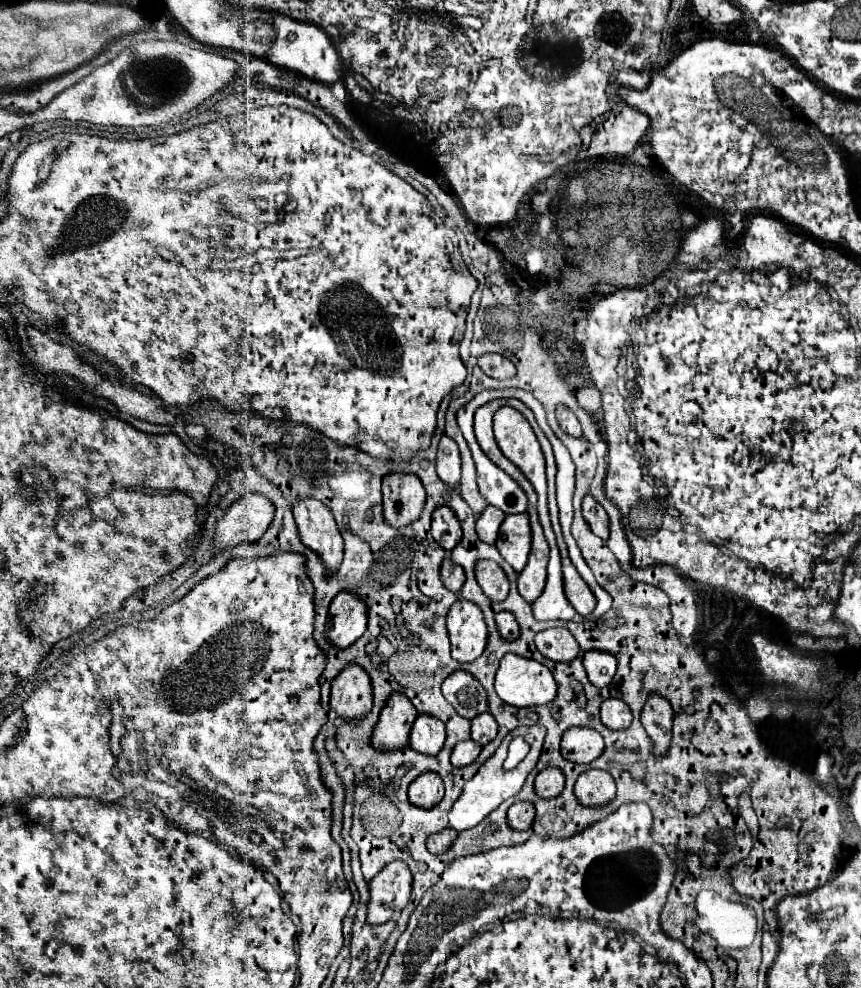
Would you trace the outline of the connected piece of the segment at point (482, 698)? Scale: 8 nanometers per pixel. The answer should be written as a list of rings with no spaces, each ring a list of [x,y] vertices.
[[[454,672],[442,682],[442,694],[446,702],[452,704],[452,708],[462,718],[476,718],[478,714],[488,710],[486,692],[482,684],[468,672]]]

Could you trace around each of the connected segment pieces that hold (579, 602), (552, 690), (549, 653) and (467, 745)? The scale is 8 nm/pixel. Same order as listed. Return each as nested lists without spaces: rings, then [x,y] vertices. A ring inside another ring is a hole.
[[[560,526],[554,528],[554,534],[556,534],[556,540],[558,540],[560,554],[562,554],[562,572],[564,572],[564,592],[566,592],[566,598],[568,598],[568,602],[572,604],[572,608],[578,614],[588,616],[596,608],[596,598],[590,592],[588,584],[580,578],[580,574],[572,566],[572,562],[568,558],[568,552],[566,552],[566,544],[564,544],[562,532],[560,532]]]
[[[516,654],[502,658],[494,688],[506,704],[516,708],[546,704],[556,696],[556,682],[550,670],[536,660]]]
[[[548,628],[536,634],[536,648],[554,662],[572,662],[580,654],[580,646],[566,628]]]
[[[472,740],[460,742],[460,744],[452,750],[450,762],[452,762],[452,766],[456,766],[456,768],[468,766],[468,764],[472,764],[472,762],[478,758],[480,750],[482,750],[482,748],[480,748],[476,742],[472,742]]]

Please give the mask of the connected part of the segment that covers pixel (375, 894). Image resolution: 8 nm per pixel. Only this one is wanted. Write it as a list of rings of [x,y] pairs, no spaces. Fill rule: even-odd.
[[[390,862],[370,880],[368,924],[386,924],[394,920],[410,900],[412,874],[404,862]]]

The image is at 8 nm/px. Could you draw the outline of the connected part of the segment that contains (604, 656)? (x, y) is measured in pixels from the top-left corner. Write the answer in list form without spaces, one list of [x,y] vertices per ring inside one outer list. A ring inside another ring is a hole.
[[[590,650],[584,654],[584,668],[586,668],[588,680],[596,688],[606,688],[612,682],[612,676],[616,672],[616,658],[608,652]]]

